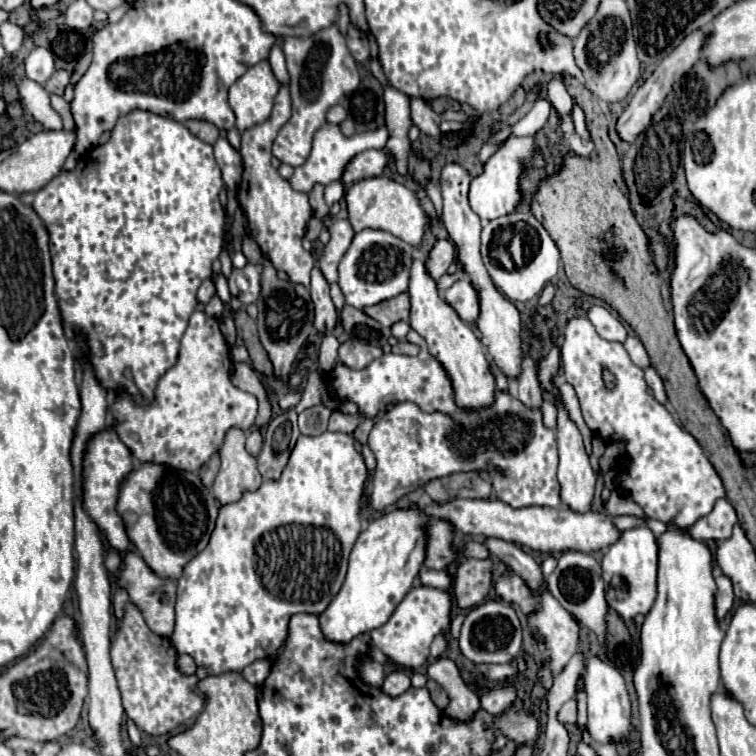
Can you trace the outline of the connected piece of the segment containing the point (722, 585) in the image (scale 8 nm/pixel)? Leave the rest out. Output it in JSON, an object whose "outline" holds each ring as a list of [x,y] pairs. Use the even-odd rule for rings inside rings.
{"outline":[[[717,575],[715,577],[717,581],[717,593],[715,593],[715,615],[717,615],[717,621],[723,621],[725,615],[731,611],[733,607],[733,585],[731,585],[731,579],[727,575]]]}

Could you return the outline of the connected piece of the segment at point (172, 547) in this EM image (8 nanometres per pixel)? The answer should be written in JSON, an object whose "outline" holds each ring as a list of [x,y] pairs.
{"outline":[[[141,463],[121,483],[117,513],[125,521],[127,535],[145,563],[161,577],[177,579],[187,561],[205,549],[215,529],[219,505],[193,471],[179,471],[159,463]]]}

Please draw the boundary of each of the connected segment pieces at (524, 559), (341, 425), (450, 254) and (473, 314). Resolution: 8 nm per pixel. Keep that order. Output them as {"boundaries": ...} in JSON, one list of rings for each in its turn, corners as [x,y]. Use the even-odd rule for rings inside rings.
{"boundaries":[[[[489,537],[485,539],[485,547],[489,549],[489,553],[497,559],[501,559],[503,563],[507,563],[519,577],[523,577],[527,581],[527,585],[533,585],[533,589],[537,589],[543,581],[541,575],[541,567],[535,563],[533,557],[529,557],[519,545],[503,541],[503,539],[495,539]]],[[[333,411],[329,417],[329,429],[331,431],[341,431],[347,435],[353,435],[353,431],[363,423],[363,419],[353,419],[351,415],[345,415],[341,411]]],[[[449,239],[437,241],[431,255],[429,255],[429,273],[433,273],[433,277],[441,277],[447,273],[449,265],[457,259],[457,249]]],[[[461,279],[461,281],[453,283],[453,287],[449,287],[445,291],[445,301],[449,301],[449,305],[453,305],[453,309],[457,309],[457,313],[463,321],[467,321],[467,323],[477,321],[479,293],[469,279]]]]}

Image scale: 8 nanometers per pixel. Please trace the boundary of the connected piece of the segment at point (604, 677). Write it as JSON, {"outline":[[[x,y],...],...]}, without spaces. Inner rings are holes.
{"outline":[[[591,657],[585,667],[585,691],[589,705],[587,731],[591,733],[593,741],[605,743],[609,739],[619,741],[621,737],[627,737],[631,727],[631,699],[621,673],[611,663],[605,663],[599,657]]]}

